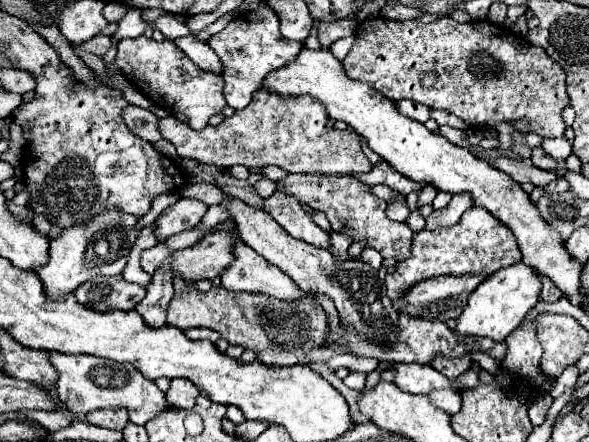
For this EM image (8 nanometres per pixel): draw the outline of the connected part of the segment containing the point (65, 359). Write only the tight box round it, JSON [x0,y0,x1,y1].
[49,352,167,424]

